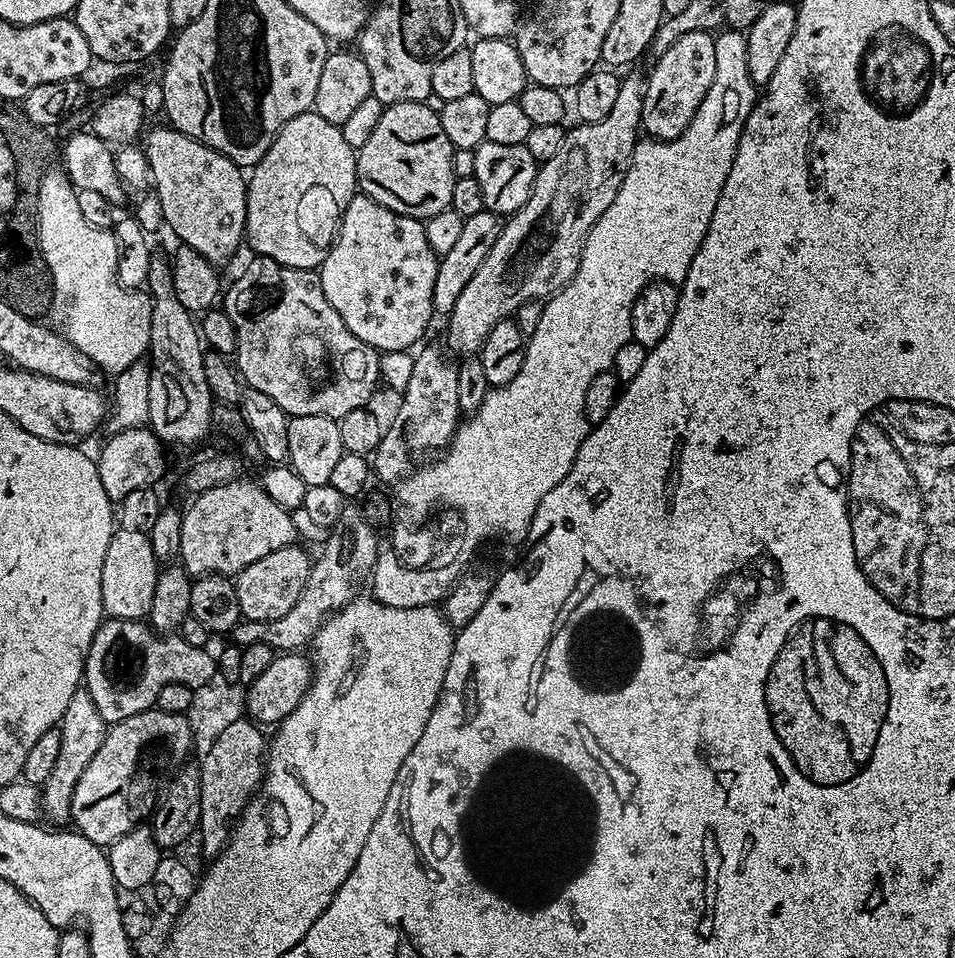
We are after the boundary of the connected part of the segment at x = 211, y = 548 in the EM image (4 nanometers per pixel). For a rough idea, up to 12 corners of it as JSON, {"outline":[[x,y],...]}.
{"outline":[[255,479],[199,493],[180,517],[189,576],[235,577],[296,544]]}

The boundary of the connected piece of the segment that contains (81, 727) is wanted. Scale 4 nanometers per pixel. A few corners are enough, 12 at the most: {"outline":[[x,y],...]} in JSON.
{"outline":[[82,686],[58,727],[62,754],[42,785],[53,825],[72,818],[74,786],[110,725]]}

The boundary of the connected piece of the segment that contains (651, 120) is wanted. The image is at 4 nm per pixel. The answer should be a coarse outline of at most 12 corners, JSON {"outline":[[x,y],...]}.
{"outline":[[712,32],[682,34],[646,76],[643,131],[673,140],[714,82]]}

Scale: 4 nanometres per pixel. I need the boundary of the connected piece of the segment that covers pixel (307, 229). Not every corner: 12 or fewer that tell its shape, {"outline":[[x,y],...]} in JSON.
{"outline":[[313,110],[247,177],[246,244],[319,269],[356,152]]}

